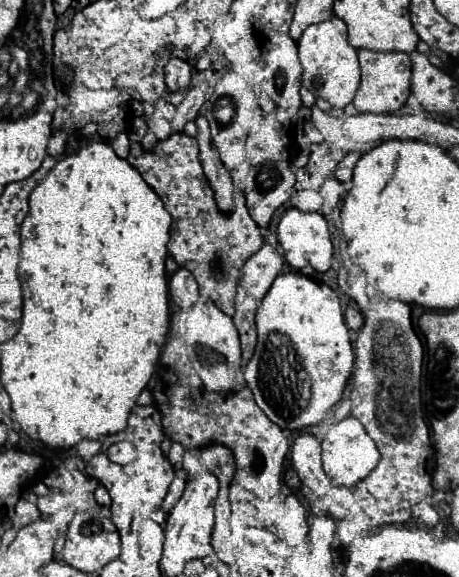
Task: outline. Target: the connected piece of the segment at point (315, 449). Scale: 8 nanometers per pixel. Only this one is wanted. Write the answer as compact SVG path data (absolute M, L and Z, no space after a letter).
M310 434L300 436L292 444L292 464L302 484L310 488L316 496L326 494L326 490L332 486L320 466L320 440L318 438Z

